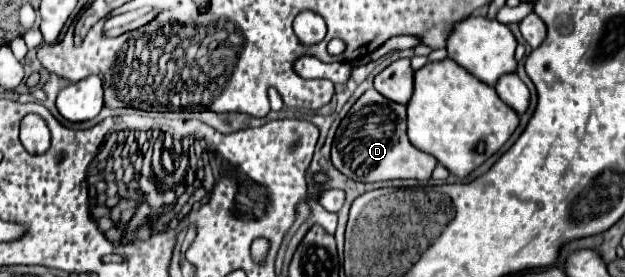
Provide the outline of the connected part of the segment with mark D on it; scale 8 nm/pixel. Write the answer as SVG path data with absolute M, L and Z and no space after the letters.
M367 90L341 120L331 148L333 166L357 182L379 182L395 178L429 180L437 160L415 148L405 132L405 106L389 102L377 90Z

